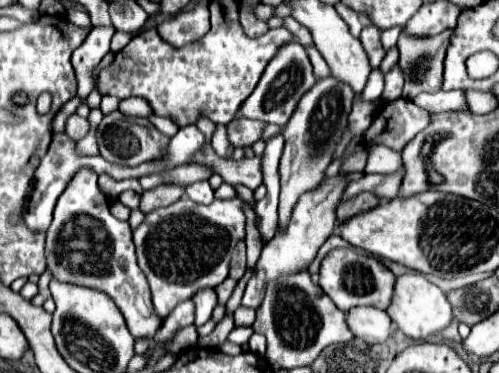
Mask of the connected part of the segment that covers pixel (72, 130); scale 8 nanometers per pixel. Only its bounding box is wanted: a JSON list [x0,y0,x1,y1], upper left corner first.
[65,113,89,141]

